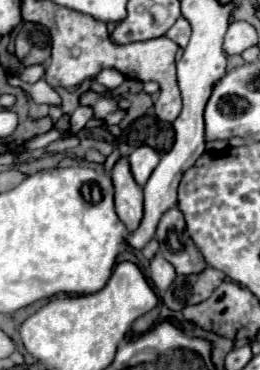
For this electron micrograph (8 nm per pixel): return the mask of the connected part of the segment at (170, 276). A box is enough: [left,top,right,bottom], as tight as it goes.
[149,254,175,292]

